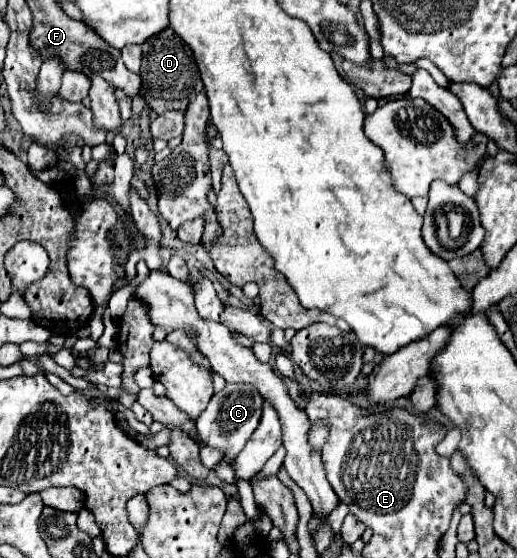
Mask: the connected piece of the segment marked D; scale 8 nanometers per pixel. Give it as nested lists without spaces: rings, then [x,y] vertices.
[[[165,27],[143,43],[143,63],[139,75],[143,81],[143,97],[157,115],[167,109],[185,109],[191,99],[195,99],[195,95],[203,91],[193,53],[189,51],[189,45],[171,27]]]

